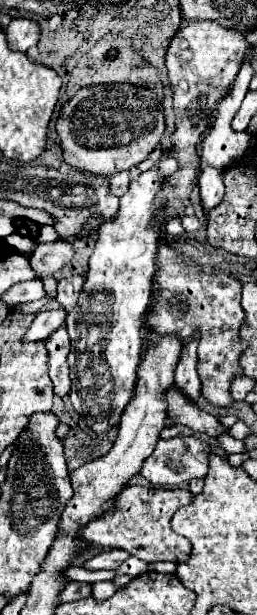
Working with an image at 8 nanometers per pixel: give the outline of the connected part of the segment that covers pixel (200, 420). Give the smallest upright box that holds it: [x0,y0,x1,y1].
[163,385,225,437]

